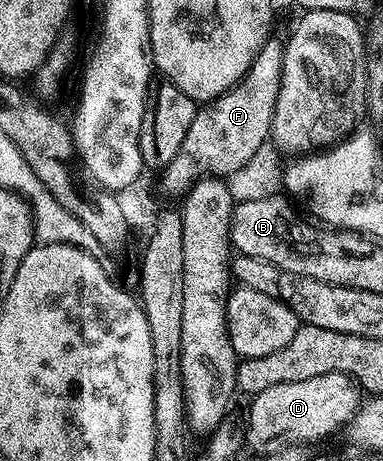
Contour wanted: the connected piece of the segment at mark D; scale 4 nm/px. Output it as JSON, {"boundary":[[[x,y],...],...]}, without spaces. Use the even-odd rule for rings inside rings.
{"boundary":[[[328,372],[327,374],[319,374],[317,378],[306,378],[303,382],[279,382],[279,386],[267,386],[267,390],[256,393],[252,397],[253,405],[250,406],[249,412],[247,411],[247,440],[250,445],[252,444],[273,444],[276,440],[289,440],[285,442],[297,442],[293,440],[319,440],[323,436],[329,435],[335,431],[337,427],[346,425],[357,413],[357,409],[363,400],[363,392],[353,377],[348,376],[343,372]]]}

